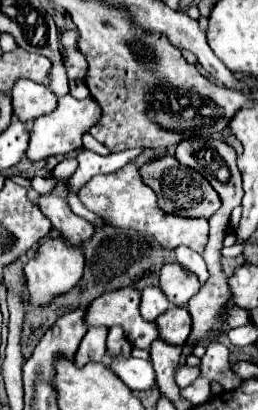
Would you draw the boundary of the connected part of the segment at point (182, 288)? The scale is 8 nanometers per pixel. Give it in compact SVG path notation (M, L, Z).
M174 262L164 264L164 268L160 270L160 290L166 294L170 304L186 306L188 300L200 290L200 282L194 272Z

